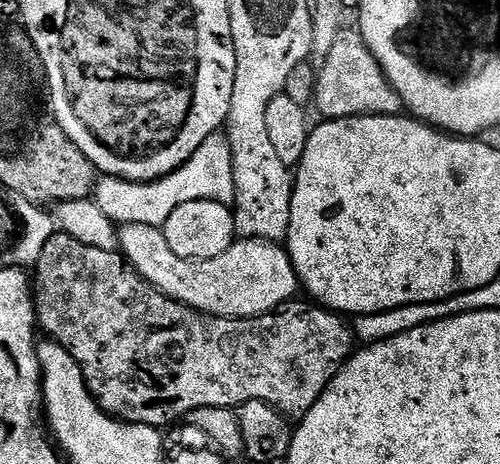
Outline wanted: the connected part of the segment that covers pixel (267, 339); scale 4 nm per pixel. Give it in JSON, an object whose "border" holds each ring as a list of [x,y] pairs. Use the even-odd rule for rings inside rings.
{"border":[[[54,232],[50,240],[46,240],[46,248],[42,248],[42,256],[38,256],[34,267],[34,301],[36,303],[36,320],[41,331],[44,330],[49,339],[57,342],[82,368],[84,382],[92,393],[92,399],[100,405],[101,410],[120,419],[121,422],[133,422],[143,426],[165,428],[171,422],[176,422],[180,417],[192,415],[198,408],[210,408],[211,406],[226,406],[235,408],[243,402],[250,400],[262,400],[280,411],[289,420],[304,418],[314,408],[314,404],[326,392],[330,380],[344,367],[345,362],[352,357],[352,330],[347,326],[345,319],[335,310],[325,310],[319,304],[311,301],[293,300],[268,314],[257,318],[219,318],[213,314],[201,314],[199,310],[190,308],[170,296],[166,296],[161,290],[151,284],[130,265],[124,261],[124,255],[116,250],[103,250],[82,244],[82,240],[74,240],[74,236],[63,232]]]}

